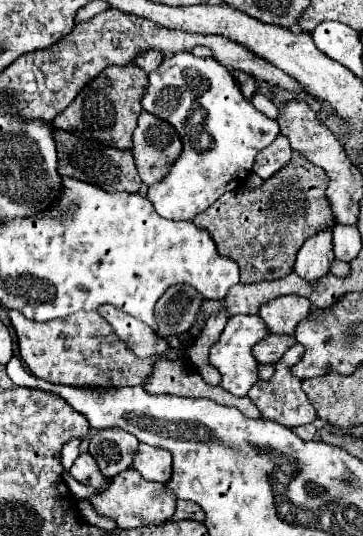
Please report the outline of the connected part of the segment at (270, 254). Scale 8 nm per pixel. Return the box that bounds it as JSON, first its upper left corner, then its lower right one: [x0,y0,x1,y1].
[193,151,333,285]

